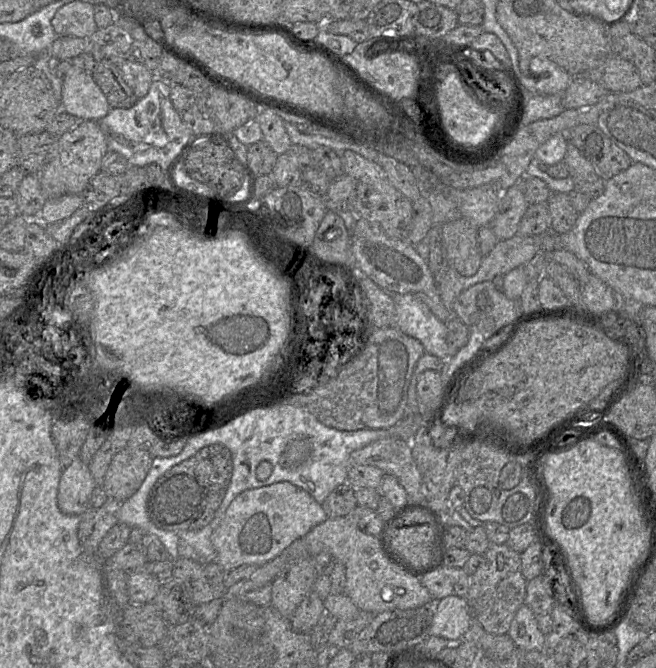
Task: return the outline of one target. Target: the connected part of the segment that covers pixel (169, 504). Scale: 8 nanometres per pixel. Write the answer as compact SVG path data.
M222 444L200 449L187 460L173 466L154 484L147 501L147 513L158 528L178 532L199 530L216 515L228 489L233 470L231 452Z

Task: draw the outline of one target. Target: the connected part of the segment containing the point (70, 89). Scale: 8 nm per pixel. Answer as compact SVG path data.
M72 65L62 83L61 109L78 120L100 121L111 108L92 73Z

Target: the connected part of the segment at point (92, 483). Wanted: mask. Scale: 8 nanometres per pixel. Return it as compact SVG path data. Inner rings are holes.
M76 458L68 467L63 467L57 494L57 504L63 514L79 516L91 509L90 501L97 484L89 464Z

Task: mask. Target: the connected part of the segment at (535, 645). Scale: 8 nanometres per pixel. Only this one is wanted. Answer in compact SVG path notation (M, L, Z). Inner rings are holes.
M523 604L513 618L508 635L515 645L524 650L544 651L545 635L538 626L532 610Z

